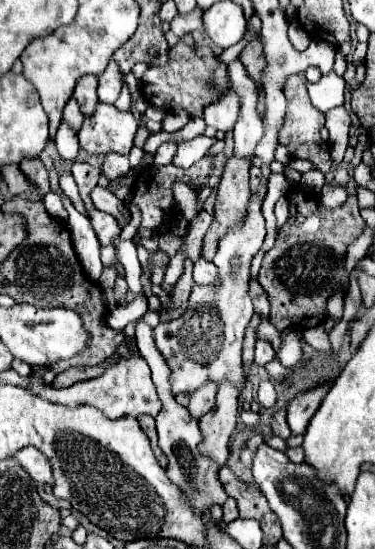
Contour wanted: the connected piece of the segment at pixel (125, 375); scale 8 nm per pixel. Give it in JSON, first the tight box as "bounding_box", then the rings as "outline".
{"bounding_box":[26,355,162,419],"outline":[[[142,355],[122,359],[114,367],[108,367],[100,377],[76,383],[76,385],[66,387],[66,389],[46,387],[44,381],[36,373],[30,373],[30,375],[32,375],[32,381],[30,381],[30,385],[26,385],[26,391],[34,393],[34,395],[38,395],[38,397],[42,397],[42,399],[46,399],[50,403],[60,403],[64,407],[92,405],[92,407],[100,409],[110,419],[120,419],[120,417],[126,417],[126,415],[138,417],[142,413],[156,417],[158,411],[160,411],[160,407],[162,407],[160,397],[156,393],[152,377],[150,377],[150,367],[148,367],[148,363],[144,361]]]}

